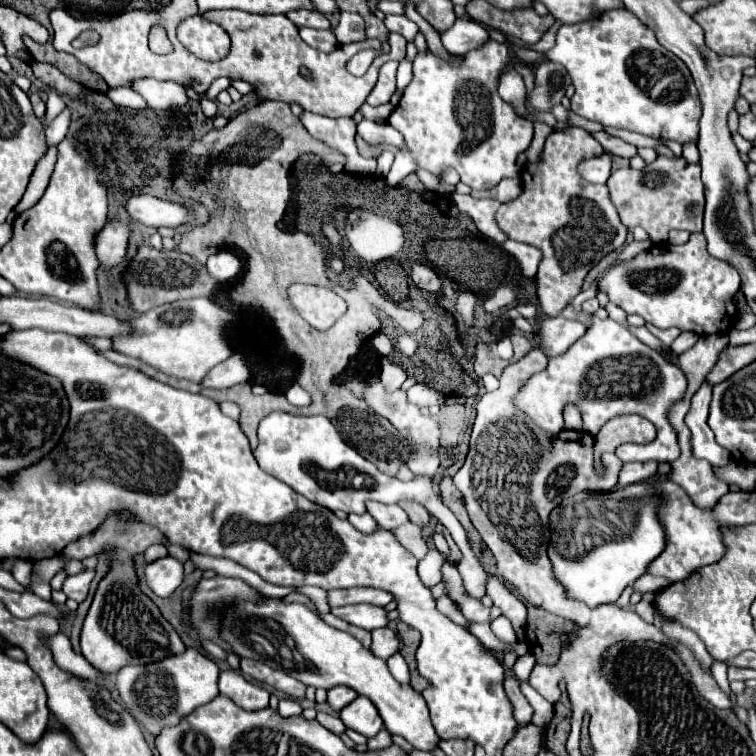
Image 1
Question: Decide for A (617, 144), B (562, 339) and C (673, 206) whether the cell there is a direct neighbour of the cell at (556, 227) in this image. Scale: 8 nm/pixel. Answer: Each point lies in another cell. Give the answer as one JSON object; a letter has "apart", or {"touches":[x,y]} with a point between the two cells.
{"A":{"touches":[599,143]},"B":{"touches":[552,316]},"C":{"touches":[616,208]}}

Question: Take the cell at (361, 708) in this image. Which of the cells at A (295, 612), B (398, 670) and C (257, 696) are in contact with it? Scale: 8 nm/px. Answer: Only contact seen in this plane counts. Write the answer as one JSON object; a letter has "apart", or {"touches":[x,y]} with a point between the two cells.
{"A":{"touches":[375,707]},"B":"apart","C":"apart"}

